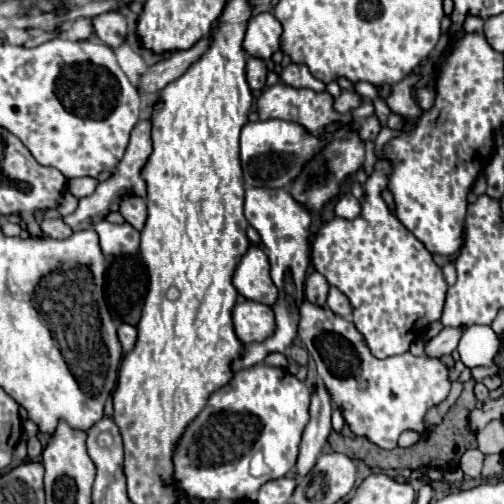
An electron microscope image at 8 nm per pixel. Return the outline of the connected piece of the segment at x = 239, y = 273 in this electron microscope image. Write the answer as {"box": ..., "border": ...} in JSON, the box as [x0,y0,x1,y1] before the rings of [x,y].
{"box":[232,245,278,305],"border":[[[254,245],[238,263],[232,283],[242,297],[262,305],[272,305],[278,297],[278,291],[270,279],[268,257],[260,247]]]}

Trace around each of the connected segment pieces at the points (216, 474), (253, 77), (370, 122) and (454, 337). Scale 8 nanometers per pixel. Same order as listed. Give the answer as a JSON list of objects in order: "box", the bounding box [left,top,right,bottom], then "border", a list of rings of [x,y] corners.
[{"box":[172,365,310,503],"border":[[[254,365],[250,369],[238,371],[228,385],[212,393],[200,415],[186,427],[184,435],[176,443],[172,465],[172,479],[188,499],[198,499],[204,503],[212,501],[232,501],[252,497],[264,483],[284,477],[296,467],[296,453],[300,449],[302,431],[308,423],[310,389],[304,381],[296,379],[282,367]]]},{"box":[246,57,266,91],"border":[[[248,57],[246,61],[246,79],[250,89],[260,91],[266,85],[266,65],[258,57]]]},{"box":[360,115,380,141],"border":[[[372,115],[372,117],[368,117],[366,121],[364,121],[364,125],[360,127],[360,137],[362,137],[362,141],[374,141],[376,139],[376,135],[378,135],[378,131],[380,131],[380,119],[376,117],[376,115]]]},{"box":[426,327,466,357],"border":[[[444,327],[434,339],[430,339],[430,343],[426,345],[426,355],[430,357],[442,357],[442,355],[450,355],[456,347],[458,347],[458,341],[462,337],[462,333],[466,331],[464,329],[452,329],[452,327]]]}]

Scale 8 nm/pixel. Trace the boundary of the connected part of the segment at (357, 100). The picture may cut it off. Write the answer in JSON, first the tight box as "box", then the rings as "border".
{"box":[334,91,364,113],"border":[[[342,91],[340,93],[340,97],[338,97],[338,101],[334,103],[334,109],[338,111],[338,113],[346,113],[346,111],[352,111],[352,109],[356,109],[356,107],[360,107],[362,105],[362,101],[364,101],[364,97],[362,95],[358,95],[358,93],[354,93],[354,91]]]}

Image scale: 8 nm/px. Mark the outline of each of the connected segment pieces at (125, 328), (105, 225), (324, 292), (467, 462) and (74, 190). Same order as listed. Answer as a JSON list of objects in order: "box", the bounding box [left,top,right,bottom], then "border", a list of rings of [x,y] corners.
[{"box":[118,323,136,353],"border":[[[120,323],[118,325],[118,337],[120,337],[120,343],[122,343],[122,349],[128,353],[132,347],[134,347],[134,343],[136,343],[136,327],[134,325],[130,325],[130,323]]]},{"box":[92,221,140,255],"border":[[[98,221],[92,225],[92,229],[100,237],[100,247],[104,255],[122,255],[122,253],[134,253],[140,247],[140,233],[132,229],[132,225],[114,225],[110,221]]]},{"box":[304,271,330,307],"border":[[[316,271],[308,275],[304,293],[306,293],[306,299],[308,299],[310,303],[324,307],[324,305],[326,305],[326,297],[328,297],[328,289],[330,289],[330,285],[328,285],[328,281],[324,279],[324,275],[320,275],[320,273],[316,273]]]},{"box":[460,449,484,479],"border":[[[468,449],[462,459],[460,459],[460,469],[464,471],[464,475],[478,479],[480,471],[482,471],[482,463],[484,463],[484,453],[480,449]]]},{"box":[68,177,98,199],"border":[[[92,177],[70,179],[70,181],[68,181],[68,191],[80,199],[80,197],[88,197],[88,195],[92,195],[92,193],[96,191],[96,185],[98,185],[98,181],[92,179]]]}]

